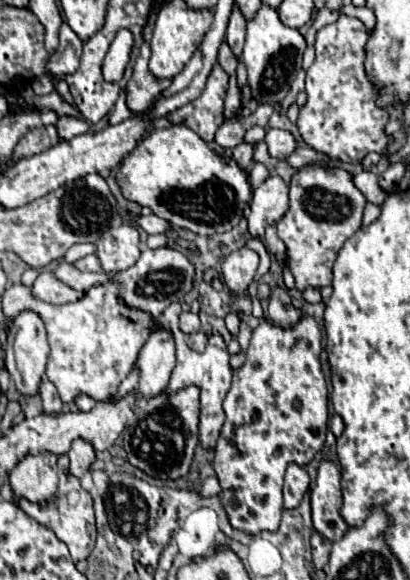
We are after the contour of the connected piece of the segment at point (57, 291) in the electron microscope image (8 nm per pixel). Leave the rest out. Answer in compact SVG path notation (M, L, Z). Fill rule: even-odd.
M43 270L37 280L33 282L31 286L31 294L37 298L37 300L43 300L43 302L49 302L49 304L65 304L65 302L75 302L79 300L83 294L61 284L61 280L57 280L51 272Z

